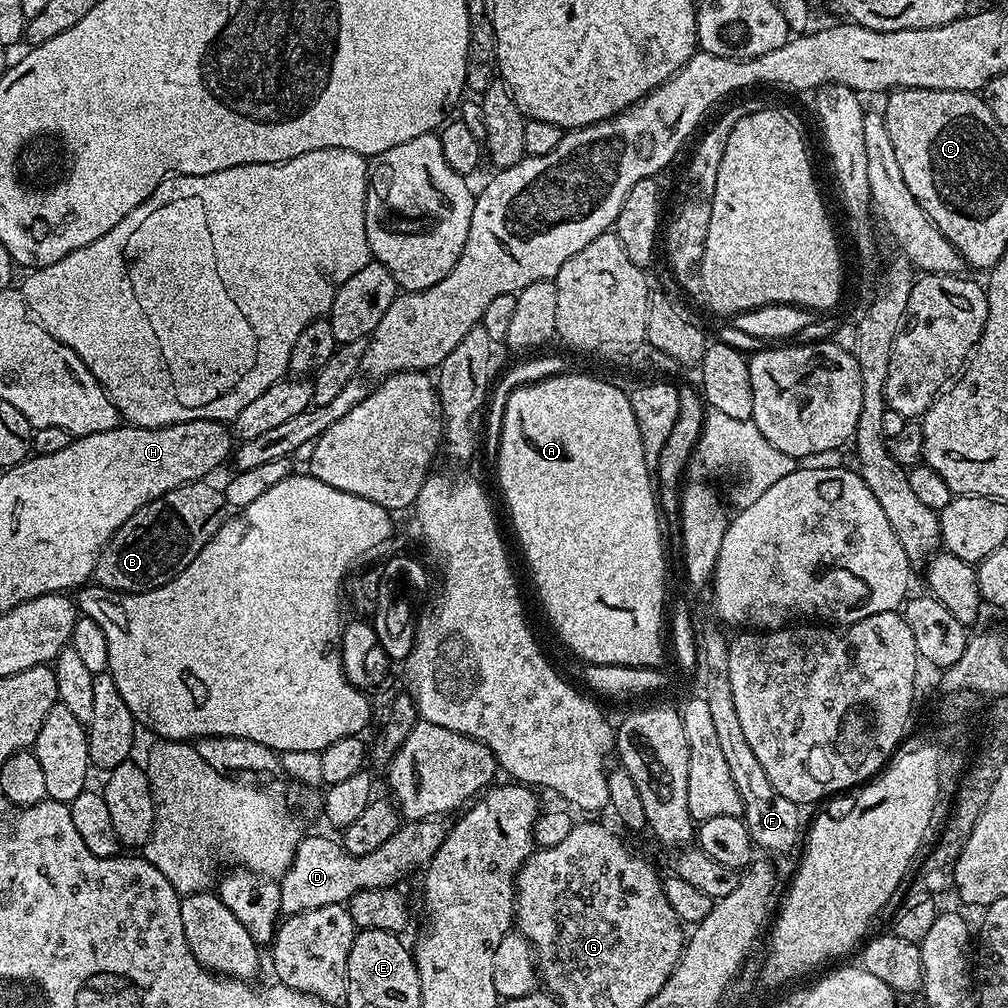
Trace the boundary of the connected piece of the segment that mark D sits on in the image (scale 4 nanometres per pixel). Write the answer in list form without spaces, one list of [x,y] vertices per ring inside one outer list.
[[[440,818],[430,820],[413,820],[401,823],[400,828],[393,836],[386,838],[374,854],[362,854],[361,856],[351,856],[346,849],[335,839],[328,836],[308,836],[305,835],[296,847],[294,862],[286,870],[284,876],[279,877],[280,885],[280,911],[284,916],[302,914],[306,910],[314,910],[318,906],[330,906],[331,904],[347,905],[348,899],[358,890],[374,890],[375,888],[390,888],[399,885],[403,876],[408,876],[412,871],[423,869],[434,858],[438,846],[442,846],[446,835],[445,821]]]

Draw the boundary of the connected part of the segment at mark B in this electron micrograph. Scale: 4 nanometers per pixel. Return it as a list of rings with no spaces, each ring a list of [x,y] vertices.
[[[212,482],[183,484],[130,514],[106,542],[96,563],[95,583],[111,592],[145,592],[166,586],[166,582],[182,574],[230,515],[223,491],[208,483]]]

